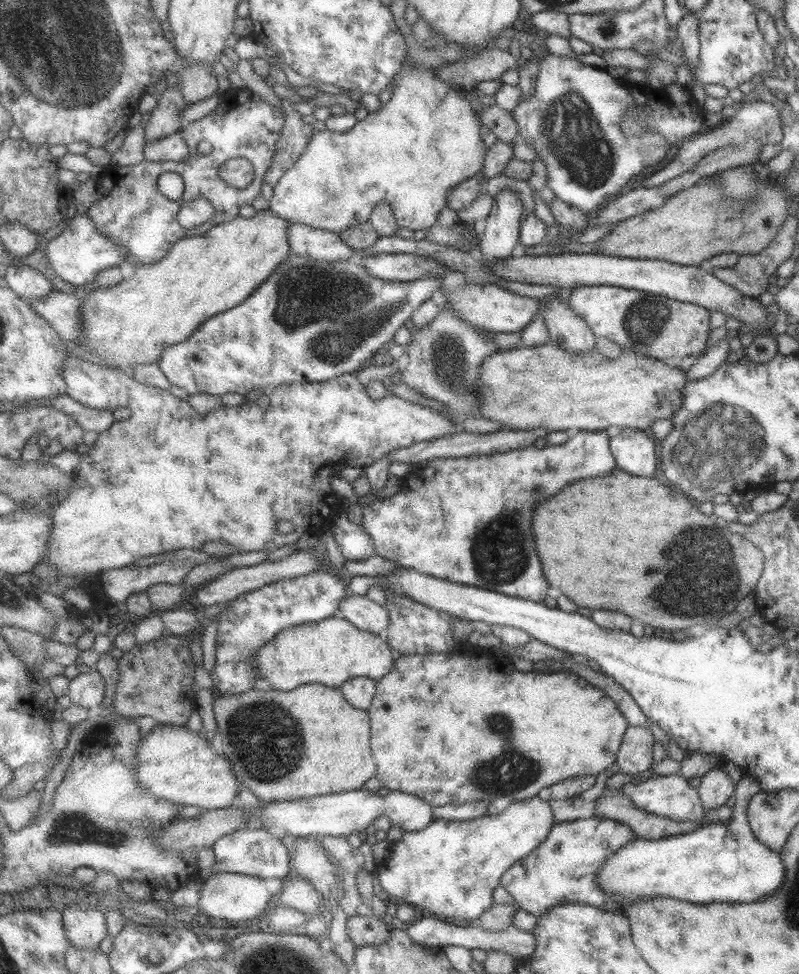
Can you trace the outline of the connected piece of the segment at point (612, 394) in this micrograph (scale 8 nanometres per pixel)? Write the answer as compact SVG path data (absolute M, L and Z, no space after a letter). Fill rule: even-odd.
M551 342L535 345L533 347L521 346L507 352L497 352L493 354L493 356L487 358L482 364L481 378L479 378L479 391L481 391L481 397L483 397L481 416L490 420L496 420L501 424L502 428L511 430L531 430L543 427L544 429L551 431L567 431L572 428L579 431L605 431L609 426L618 426L620 429L632 428L643 431L644 429L647 430L654 420L671 419L674 412L679 410L679 407L681 406L681 390L689 381L685 372L679 369L675 362L649 358L647 355L639 354L636 351L622 351L620 354L616 354L609 358L608 356L599 353L595 348L587 353L581 354L571 353Z

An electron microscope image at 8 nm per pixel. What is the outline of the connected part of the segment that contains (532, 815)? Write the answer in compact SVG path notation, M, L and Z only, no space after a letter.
M535 797L527 799L526 802L513 801L506 810L497 815L462 821L435 818L425 830L404 831L402 837L395 841L391 857L377 863L379 884L398 902L421 906L439 917L453 916L476 923L483 913L496 904L495 888L502 885L503 875L547 840L555 827L556 816L549 801Z

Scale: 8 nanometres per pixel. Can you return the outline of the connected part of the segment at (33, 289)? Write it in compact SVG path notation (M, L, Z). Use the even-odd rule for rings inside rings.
M13 264L6 269L5 278L10 287L29 303L36 299L46 298L53 292L53 283L45 274L31 266Z

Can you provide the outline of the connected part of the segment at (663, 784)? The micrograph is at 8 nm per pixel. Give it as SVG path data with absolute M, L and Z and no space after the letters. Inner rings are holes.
M679 774L652 776L637 784L629 795L635 807L648 813L683 822L703 823L703 808L698 791Z

